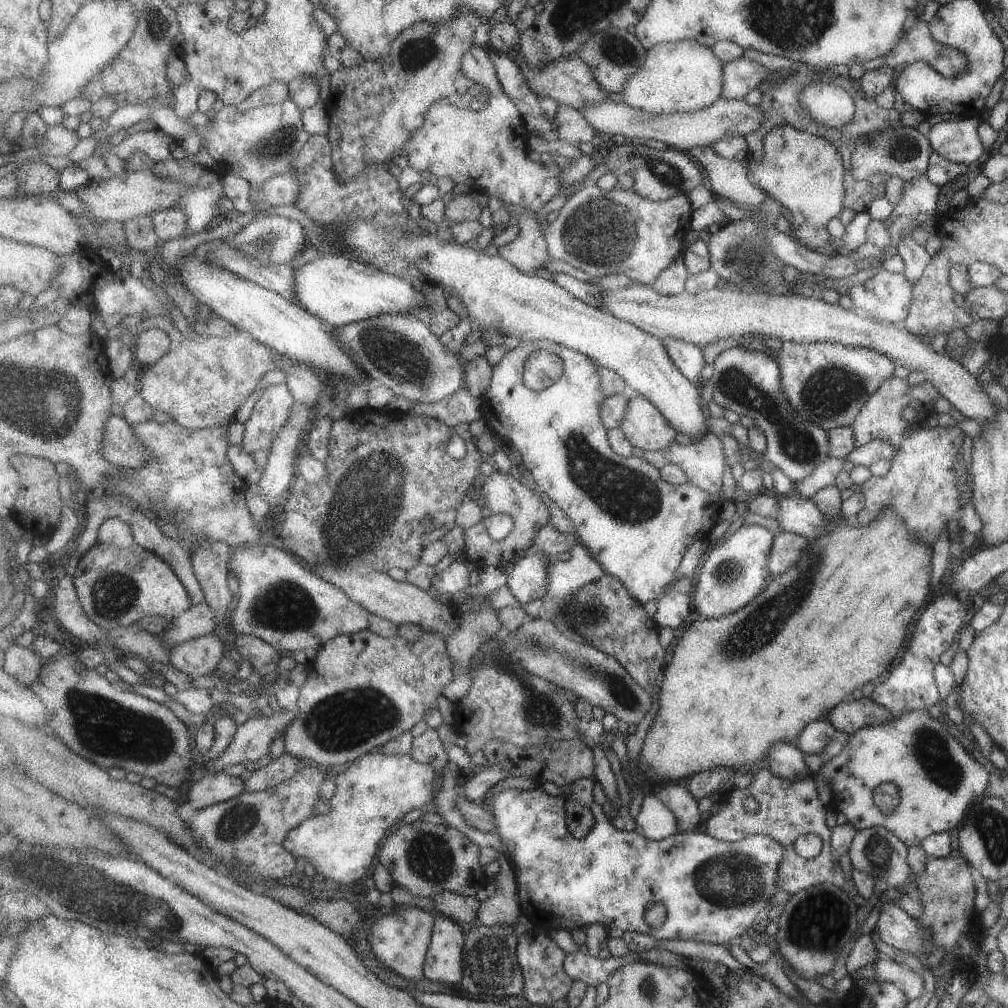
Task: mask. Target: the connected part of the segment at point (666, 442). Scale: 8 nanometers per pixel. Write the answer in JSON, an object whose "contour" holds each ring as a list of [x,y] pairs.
{"contour":[[[628,394],[630,403],[621,428],[632,445],[643,451],[660,451],[671,445],[678,430],[668,418],[646,396]]]}

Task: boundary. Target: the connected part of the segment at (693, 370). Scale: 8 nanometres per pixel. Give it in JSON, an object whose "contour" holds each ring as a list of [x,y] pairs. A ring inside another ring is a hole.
{"contour":[[[666,337],[664,344],[672,361],[689,380],[695,382],[701,378],[701,372],[705,368],[705,358],[699,345],[674,337]]]}

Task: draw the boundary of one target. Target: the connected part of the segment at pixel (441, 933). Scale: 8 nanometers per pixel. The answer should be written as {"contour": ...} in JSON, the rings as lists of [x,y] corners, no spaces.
{"contour":[[[439,914],[434,924],[433,942],[426,956],[425,978],[443,984],[461,984],[465,941],[466,934],[460,923]]]}

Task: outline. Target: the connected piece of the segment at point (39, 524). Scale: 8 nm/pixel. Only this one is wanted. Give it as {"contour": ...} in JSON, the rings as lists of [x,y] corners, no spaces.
{"contour":[[[30,455],[13,456],[9,462],[18,475],[22,488],[18,491],[13,505],[14,522],[23,530],[22,537],[31,537],[33,546],[40,546],[52,537],[59,524],[61,495],[59,494],[59,472],[53,462]]]}

